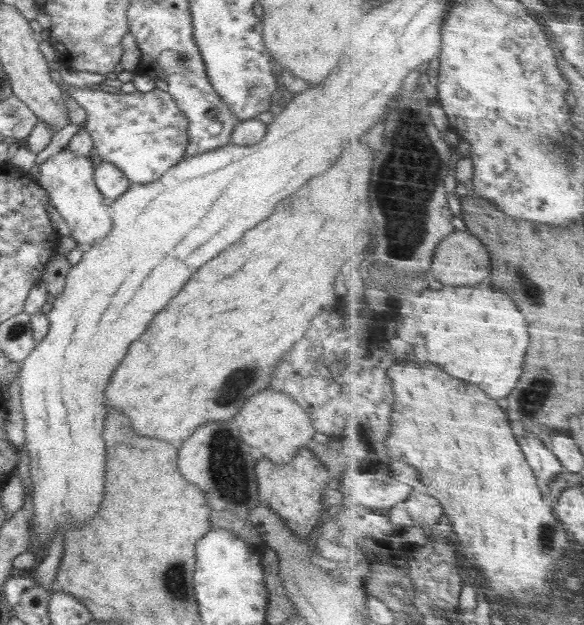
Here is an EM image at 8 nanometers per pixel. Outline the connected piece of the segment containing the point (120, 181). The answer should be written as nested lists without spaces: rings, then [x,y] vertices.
[[[97,160],[94,181],[98,191],[108,202],[117,200],[131,186],[131,181],[113,163]]]

